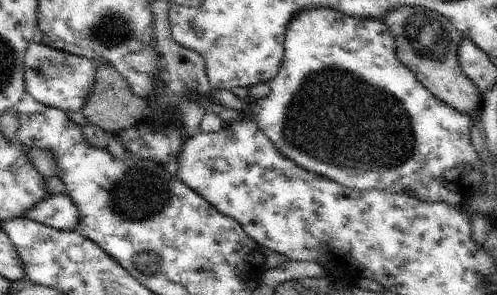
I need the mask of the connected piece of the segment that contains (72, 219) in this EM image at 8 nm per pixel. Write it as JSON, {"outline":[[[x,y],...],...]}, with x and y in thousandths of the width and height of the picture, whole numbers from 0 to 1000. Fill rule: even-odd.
{"outline":[[[135,654],[91,664],[50,736],[115,780],[155,783],[159,766],[159,712]]]}

